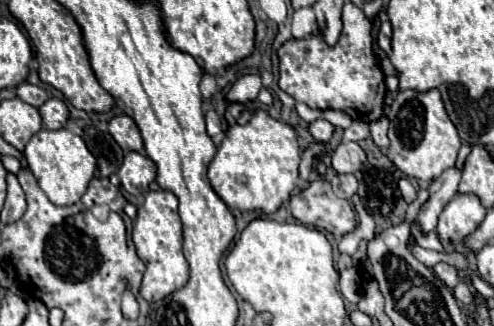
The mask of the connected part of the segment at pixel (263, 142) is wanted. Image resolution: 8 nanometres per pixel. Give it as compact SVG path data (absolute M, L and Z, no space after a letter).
M255 109L249 123L233 123L225 131L225 139L209 165L209 181L227 207L237 211L257 209L269 215L283 201L289 201L299 177L299 161L301 149L295 127L273 119L265 109Z

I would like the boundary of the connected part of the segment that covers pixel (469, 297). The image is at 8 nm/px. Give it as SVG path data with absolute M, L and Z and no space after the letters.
M461 281L461 283L453 289L453 295L455 295L457 301L461 301L461 303L465 303L465 305L473 303L473 293L471 293L471 289L469 289L469 285L467 285L465 281Z

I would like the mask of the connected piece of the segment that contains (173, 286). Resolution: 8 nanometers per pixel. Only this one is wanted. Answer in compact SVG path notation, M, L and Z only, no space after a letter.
M149 191L145 203L137 209L133 225L133 243L139 259L145 263L145 275L141 283L141 297L145 301L159 301L173 291L181 289L189 279L189 265L181 251L181 219L177 215L177 197L171 191Z

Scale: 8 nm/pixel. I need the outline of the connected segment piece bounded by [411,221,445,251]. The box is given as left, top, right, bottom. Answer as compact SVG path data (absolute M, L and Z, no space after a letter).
M411 223L411 235L413 239L417 241L419 247L423 249L433 249L433 251L445 251L445 247L441 245L437 233L431 233L431 235L423 235L423 231L419 231L419 223Z

